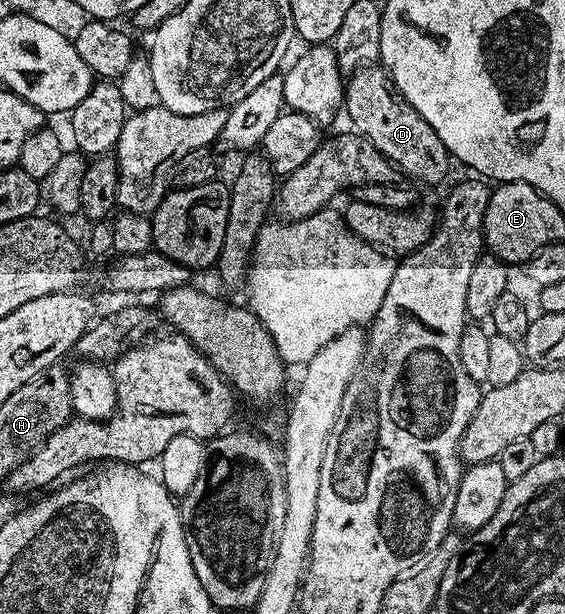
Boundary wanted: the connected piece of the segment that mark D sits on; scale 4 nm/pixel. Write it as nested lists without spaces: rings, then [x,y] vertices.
[[[381,66],[361,67],[345,81],[344,112],[350,115],[354,123],[353,131],[360,136],[366,136],[374,141],[394,165],[399,173],[411,176],[422,184],[438,184],[450,172],[452,157],[447,152],[444,142],[416,114],[416,110],[403,98],[394,87],[389,72]]]

